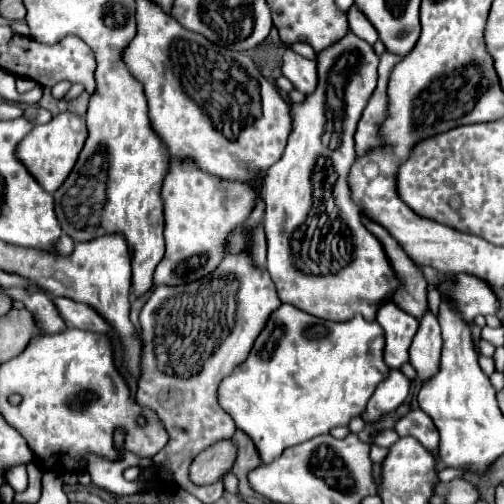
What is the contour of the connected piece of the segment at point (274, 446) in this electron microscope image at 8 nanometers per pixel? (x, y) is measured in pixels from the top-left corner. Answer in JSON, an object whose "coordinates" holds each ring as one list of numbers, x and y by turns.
{"coordinates":[[281,305,281,307,271,315,271,319,269,319,269,323,265,325,265,329,261,331,261,335,257,337,255,347,251,349,247,361,241,363,229,377,223,379,223,383,221,383,221,387,219,387,219,403,221,403,221,407,223,407,227,413,231,413,237,429,245,431,245,433,253,439,253,443,255,443,257,449,259,449,261,461,263,461,263,463,275,461,275,459,283,453,283,449,293,447,293,445,299,445,299,443,303,443,303,441,307,441,307,439,311,439,311,437,315,437,315,435,329,433,333,427,347,427,353,417,357,417,357,415,363,413,369,397,373,395,373,391,377,389,377,385,379,385,383,379,387,379,387,373,391,371,391,369,385,365,385,361,383,361,383,347,385,347,385,335,383,335,383,329,381,329,381,325,379,325,377,321,365,321,361,315,355,315,351,321,345,321,345,323,323,321,323,319,319,319,319,317,307,315,305,311,299,311,297,307]]}

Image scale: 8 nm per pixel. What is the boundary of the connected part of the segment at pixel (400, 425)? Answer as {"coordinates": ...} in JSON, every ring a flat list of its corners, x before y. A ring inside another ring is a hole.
{"coordinates":[[421,409,409,411,405,417,401,417,395,423,395,431,399,437,405,437,405,435,415,437,429,451,437,449,439,445,439,431,435,429,435,423,431,421,431,417]]}

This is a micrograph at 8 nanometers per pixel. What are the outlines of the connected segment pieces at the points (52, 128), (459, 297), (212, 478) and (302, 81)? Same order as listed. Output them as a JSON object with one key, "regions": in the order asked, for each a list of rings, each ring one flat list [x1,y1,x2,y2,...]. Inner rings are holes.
{"regions":[[[59,113,55,115,47,125,37,125,21,143,17,149,19,159,23,161,23,165,33,173,33,177,37,179,37,183,47,191,47,193,55,193,63,181,67,179,67,175,71,173,79,151,83,149,83,143,87,139,87,127,85,127,85,119,81,115,75,113]],[[457,275,457,283,443,283,441,293,449,295,463,313,463,317,471,323,477,315,497,315,499,299,495,299,493,289,487,281,475,275]],[[223,439,203,449,191,463,191,469,189,469,191,481,197,485,221,481,223,475,231,471,235,457,237,457,237,445,231,439]],[[287,47,283,57,283,75,295,85,297,91,311,93,317,85,317,61,309,61]]]}

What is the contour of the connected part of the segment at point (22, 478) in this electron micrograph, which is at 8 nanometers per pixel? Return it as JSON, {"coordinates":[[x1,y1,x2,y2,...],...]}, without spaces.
{"coordinates":[[13,465,11,469,7,469,7,483,15,489,15,491,25,491,27,489,27,471,23,465]]}

